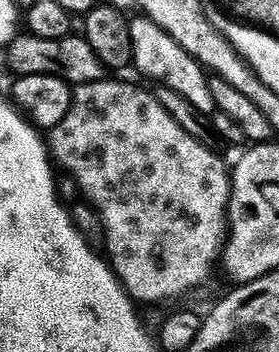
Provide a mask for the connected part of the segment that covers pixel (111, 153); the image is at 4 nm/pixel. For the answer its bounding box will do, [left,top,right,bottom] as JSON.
[46,79,232,303]

